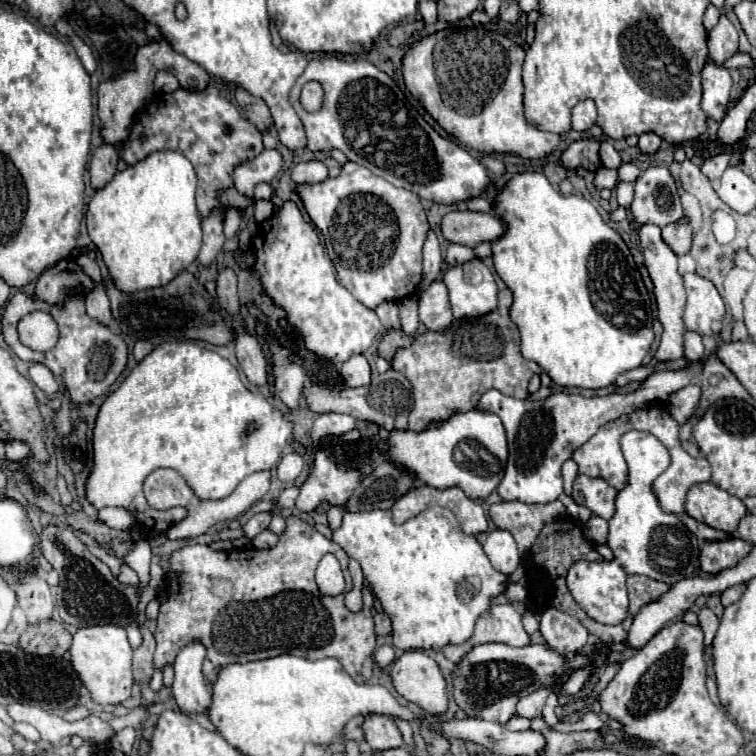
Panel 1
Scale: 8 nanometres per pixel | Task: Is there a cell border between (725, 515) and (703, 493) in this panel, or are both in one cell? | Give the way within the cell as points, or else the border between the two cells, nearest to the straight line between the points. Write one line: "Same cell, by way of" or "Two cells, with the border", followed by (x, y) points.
Same cell, by way of (713, 503)

